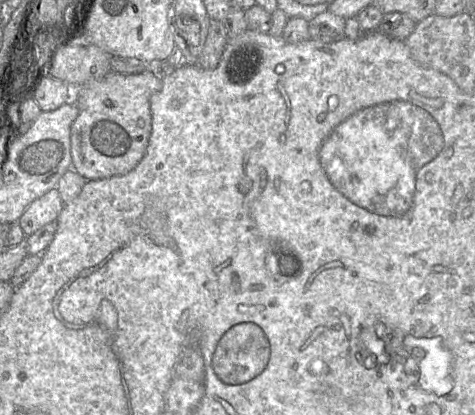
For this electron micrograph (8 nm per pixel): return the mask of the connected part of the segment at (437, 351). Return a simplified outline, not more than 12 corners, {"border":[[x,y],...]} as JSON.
{"border":[[420,338],[419,386],[453,388],[453,356],[439,338]]}

